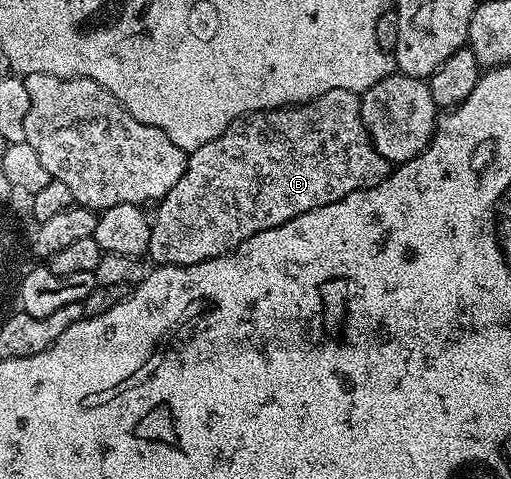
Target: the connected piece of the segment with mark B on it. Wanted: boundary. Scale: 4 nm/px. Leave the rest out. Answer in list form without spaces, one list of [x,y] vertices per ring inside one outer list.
[[[329,89],[329,93],[321,93],[321,97],[308,103],[280,107],[278,111],[255,111],[234,119],[221,137],[190,152],[181,181],[154,208],[147,246],[150,262],[165,267],[188,267],[224,255],[265,229],[285,225],[285,221],[293,221],[301,213],[341,201],[349,193],[385,181],[393,167],[371,144],[361,121],[359,100],[354,91]]]

